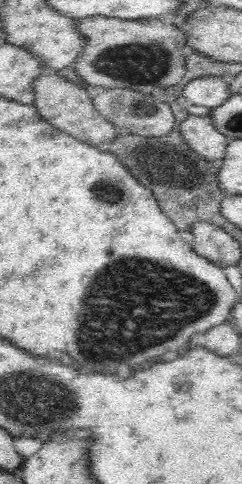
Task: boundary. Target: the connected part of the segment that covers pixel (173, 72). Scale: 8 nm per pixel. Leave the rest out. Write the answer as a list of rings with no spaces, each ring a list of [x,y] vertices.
[[[94,17],[76,21],[84,38],[84,49],[71,67],[85,84],[104,88],[126,88],[151,94],[154,87],[176,85],[183,77],[186,34],[179,25],[165,25],[158,18],[125,20]]]

